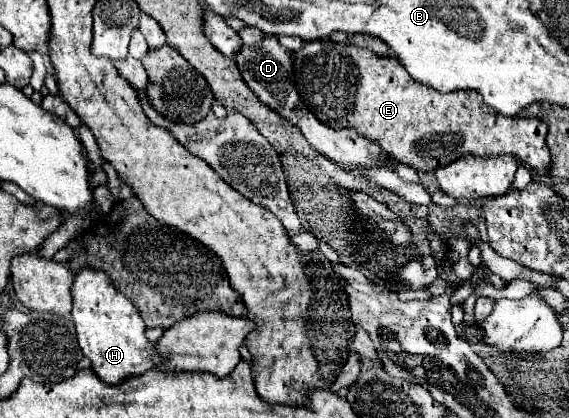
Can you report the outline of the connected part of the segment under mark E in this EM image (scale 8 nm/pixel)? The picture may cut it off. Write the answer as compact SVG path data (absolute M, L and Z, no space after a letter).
M317 40L317 42L307 42L303 48L293 52L293 74L301 100L323 124L331 128L341 128L341 124L351 126L367 140L381 144L381 148L387 150L397 162L407 164L419 172L433 172L457 160L459 156L467 154L475 156L511 154L539 174L545 174L549 166L551 156L545 144L547 128L541 120L521 118L521 116L505 118L493 112L493 108L485 104L483 96L473 90L441 94L413 80L405 72L405 68L397 64L397 58L381 58L357 46L341 46L333 40L323 40L323 42Z

